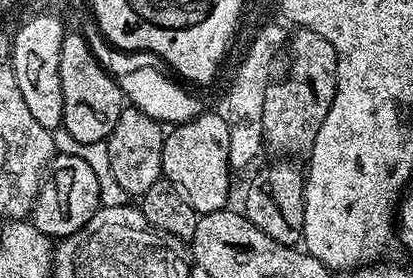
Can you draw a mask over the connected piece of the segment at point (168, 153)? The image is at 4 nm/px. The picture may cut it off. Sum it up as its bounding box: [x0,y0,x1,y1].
[163,111,229,214]

